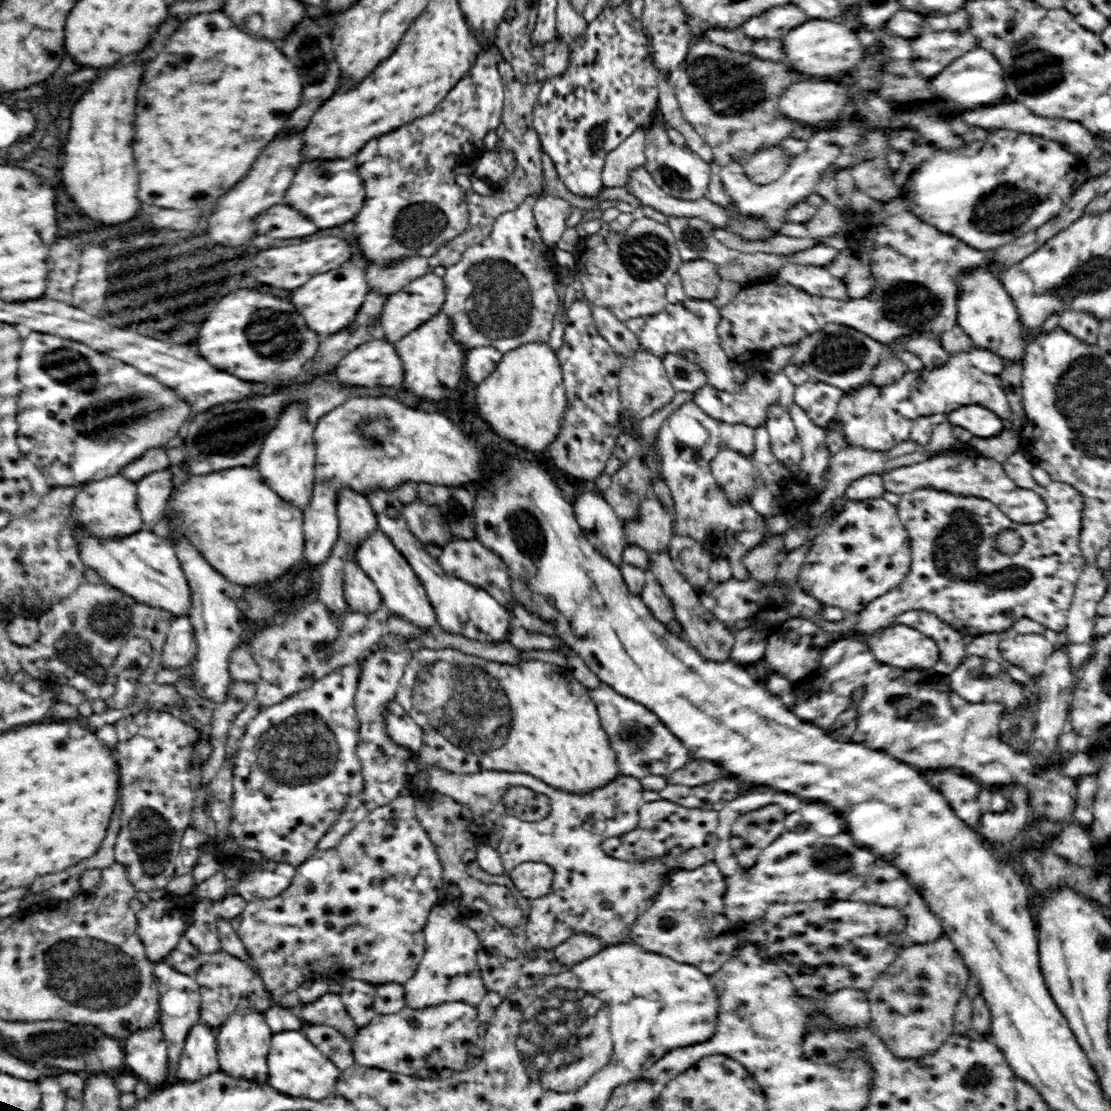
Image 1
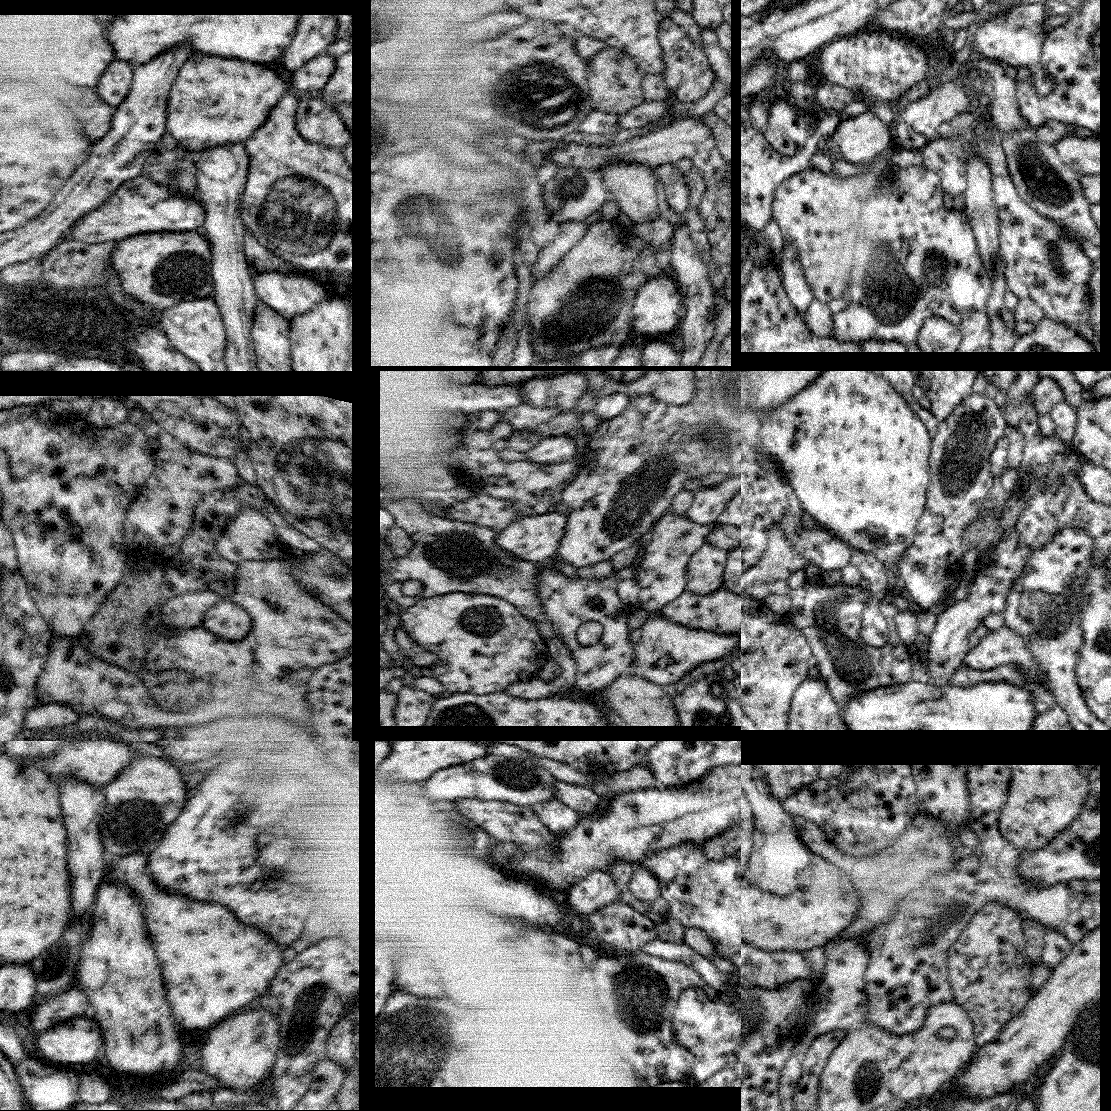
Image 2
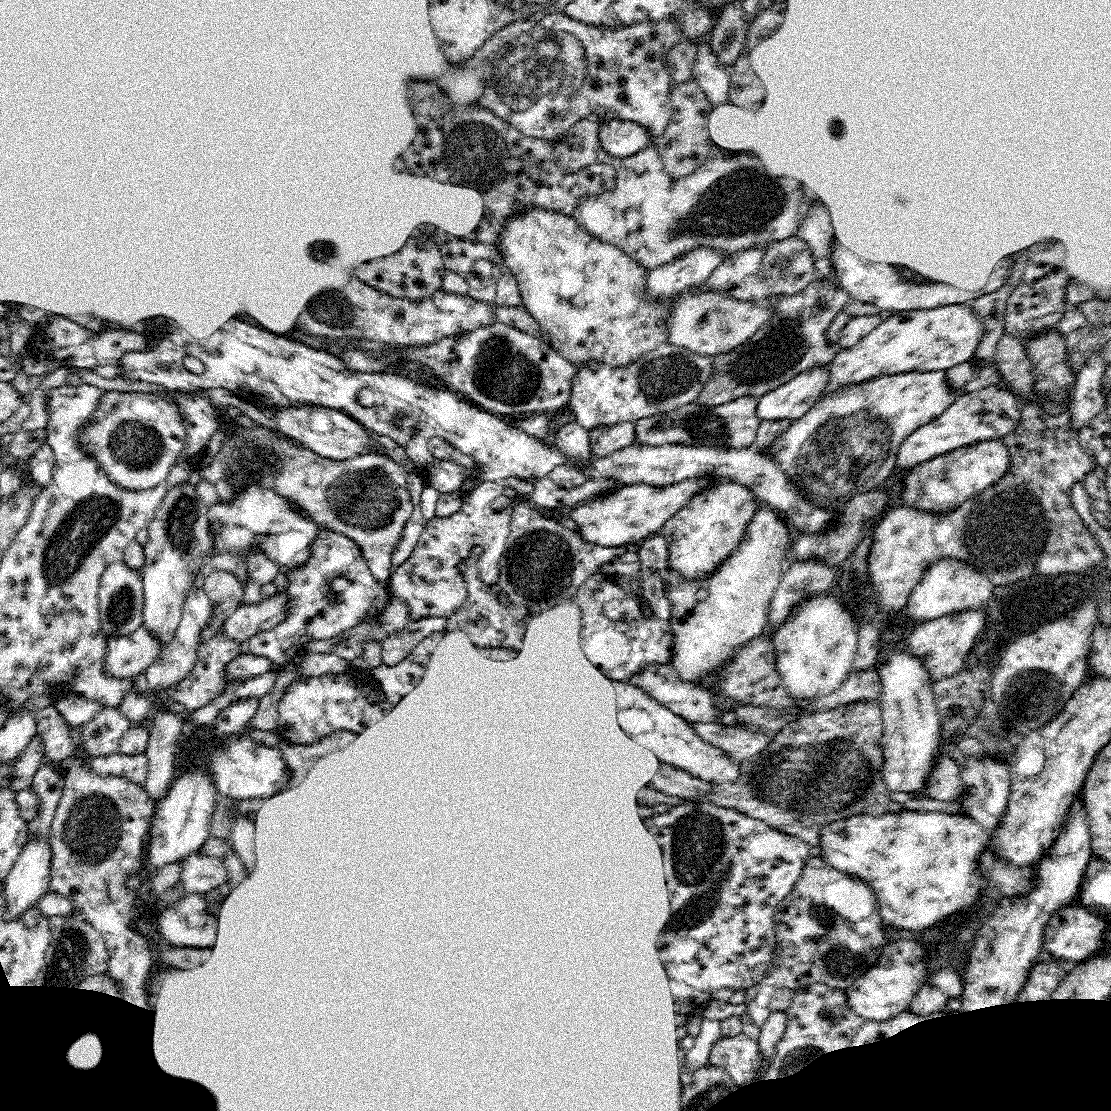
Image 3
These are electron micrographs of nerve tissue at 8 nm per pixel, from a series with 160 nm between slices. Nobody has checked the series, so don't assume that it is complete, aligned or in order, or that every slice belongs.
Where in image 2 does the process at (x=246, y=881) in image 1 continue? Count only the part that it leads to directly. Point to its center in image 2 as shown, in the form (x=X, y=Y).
(x=1098, y=485)

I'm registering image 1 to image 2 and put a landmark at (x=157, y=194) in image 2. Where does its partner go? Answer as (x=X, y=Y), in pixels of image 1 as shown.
(x=220, y=410)

